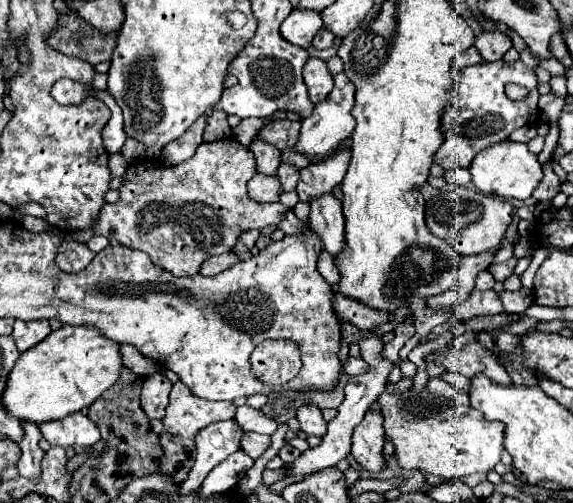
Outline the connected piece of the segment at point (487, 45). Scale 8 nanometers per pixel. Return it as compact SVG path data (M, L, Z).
M483 31L475 39L475 47L479 49L483 61L499 61L513 45L511 39L501 31Z

